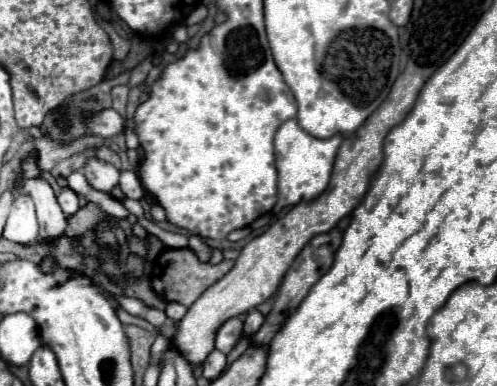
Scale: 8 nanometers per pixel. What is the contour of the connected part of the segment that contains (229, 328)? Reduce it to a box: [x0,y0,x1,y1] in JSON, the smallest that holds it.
[215,319,243,353]

